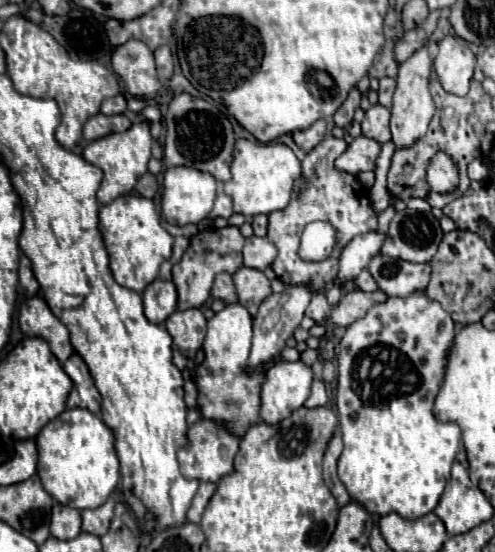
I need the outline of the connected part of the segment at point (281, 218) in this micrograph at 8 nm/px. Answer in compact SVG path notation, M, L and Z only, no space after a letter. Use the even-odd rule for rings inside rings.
M326 138L302 160L302 176L294 182L290 204L284 210L272 212L268 216L268 240L278 248L278 256L272 262L272 270L286 286L296 286L302 282L314 282L314 288L322 286L322 282L330 282L338 274L340 248L334 248L332 254L322 262L306 262L298 256L300 236L310 222L322 220L334 226L336 230L336 246L346 246L354 236L364 234L366 230L378 228L378 218L372 212L372 204L368 198L368 188L360 184L360 180L348 172L334 170L334 158L346 150L346 142L338 138Z

